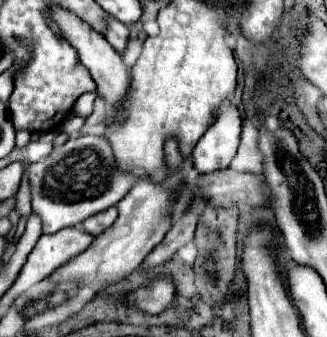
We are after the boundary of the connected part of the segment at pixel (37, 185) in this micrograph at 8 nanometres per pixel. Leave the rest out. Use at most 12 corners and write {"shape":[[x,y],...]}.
{"shape":[[103,136],[29,164],[43,234],[115,206],[133,186]]}

